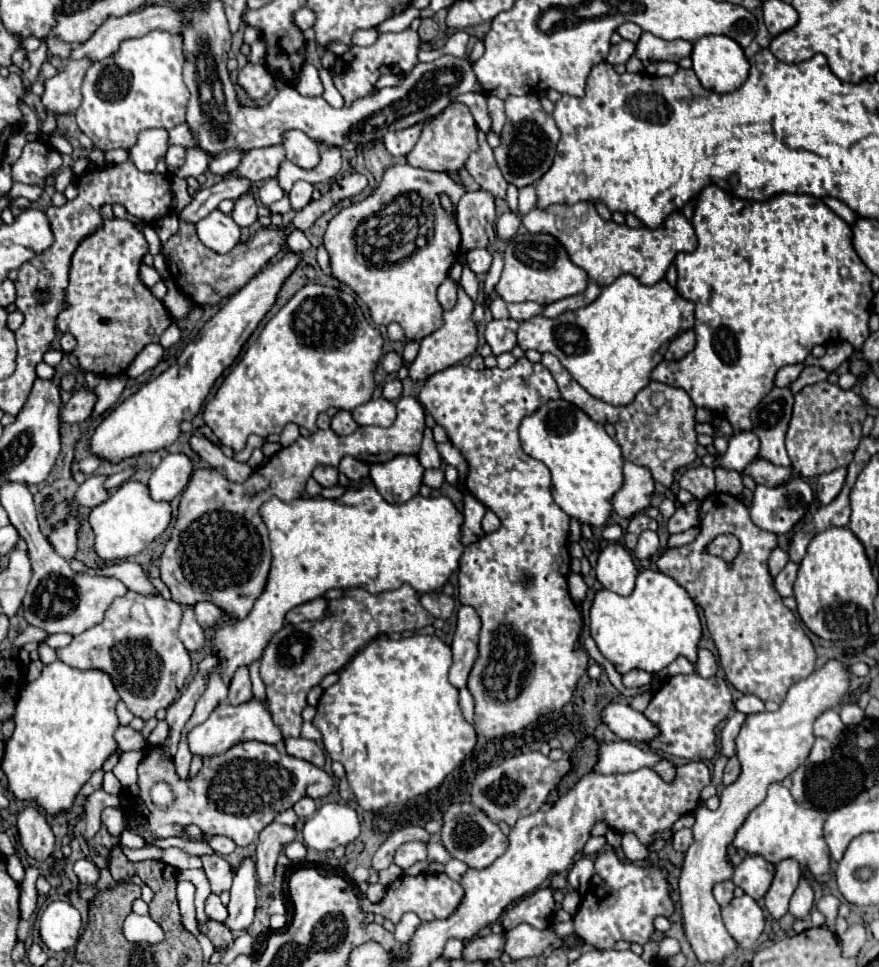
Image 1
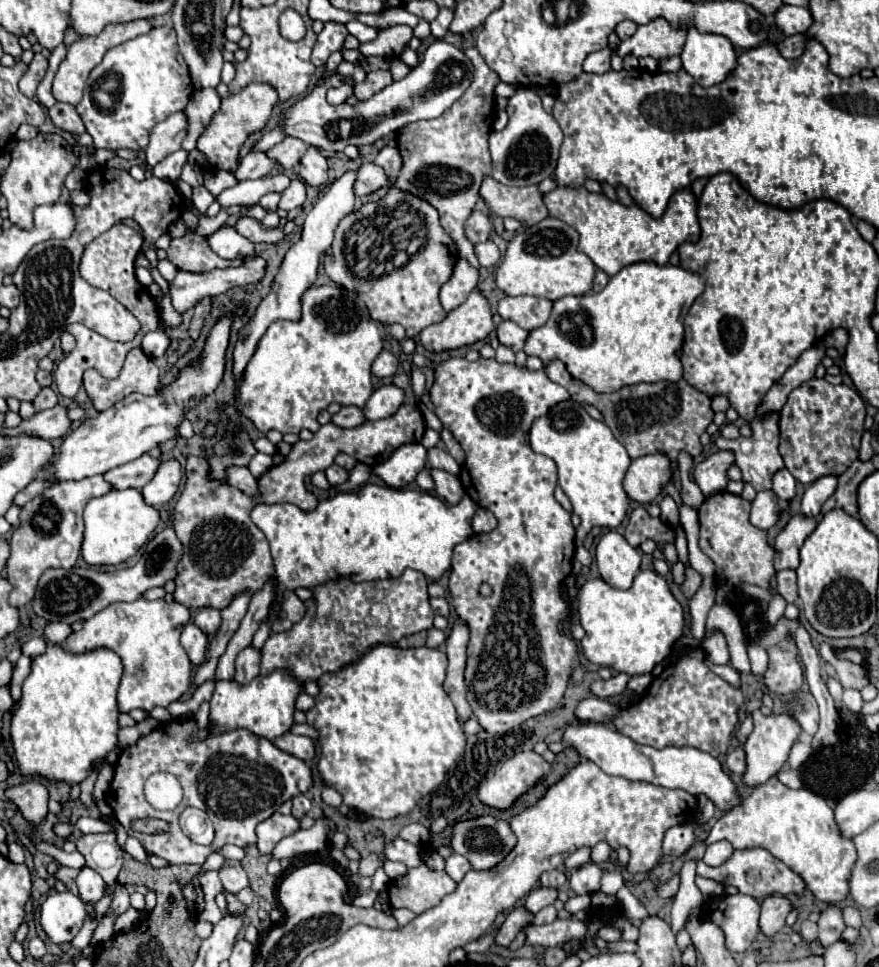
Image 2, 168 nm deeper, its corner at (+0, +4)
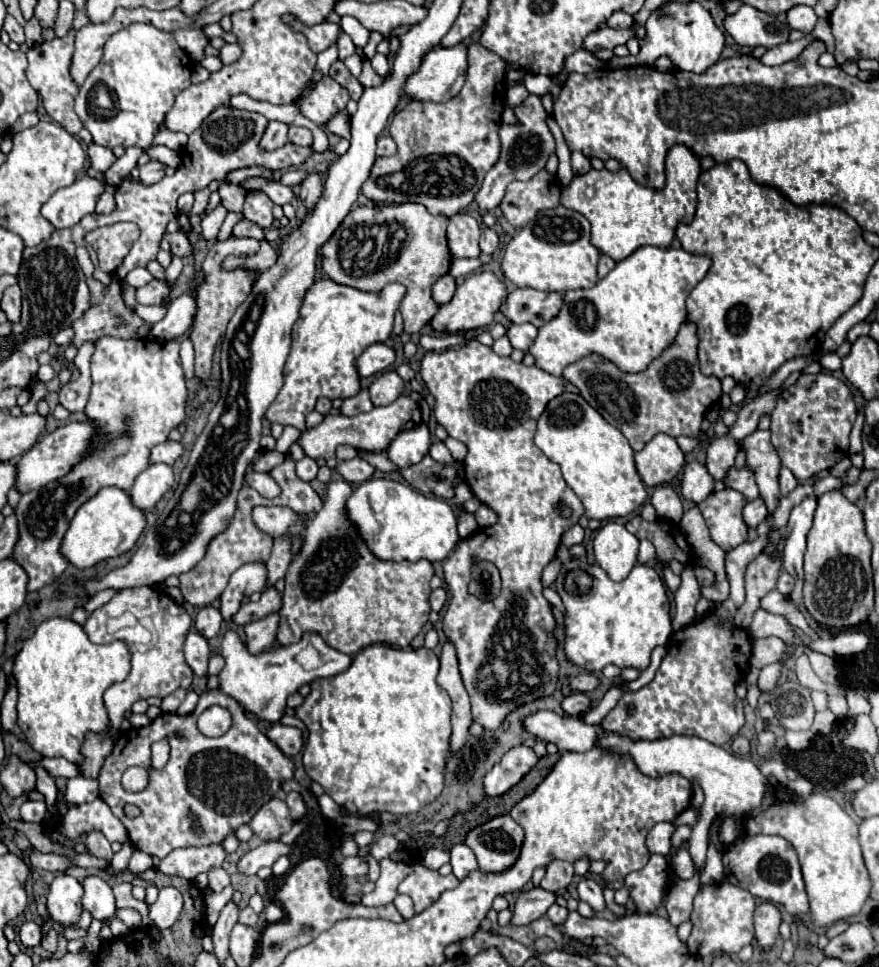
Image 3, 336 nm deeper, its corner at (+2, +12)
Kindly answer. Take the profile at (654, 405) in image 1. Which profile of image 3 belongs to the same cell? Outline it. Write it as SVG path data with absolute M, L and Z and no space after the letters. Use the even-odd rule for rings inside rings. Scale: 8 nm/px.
M686 321L682 323L674 343L664 349L662 355L658 355L642 373L620 373L612 361L600 361L596 355L588 355L564 367L564 379L576 385L580 395L610 425L624 433L634 451L640 451L656 433L668 433L672 437L696 437L701 431L704 413L720 399L720 379L702 375L696 351L696 325Z

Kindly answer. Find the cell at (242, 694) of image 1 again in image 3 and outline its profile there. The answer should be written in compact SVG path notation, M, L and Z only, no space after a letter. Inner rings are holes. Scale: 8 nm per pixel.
M272 613L272 615L266 615L260 621L254 621L254 623L244 625L246 645L248 645L248 649L252 653L260 653L266 647L272 647L274 645L276 633L278 633L278 621L280 621L280 615L278 613Z

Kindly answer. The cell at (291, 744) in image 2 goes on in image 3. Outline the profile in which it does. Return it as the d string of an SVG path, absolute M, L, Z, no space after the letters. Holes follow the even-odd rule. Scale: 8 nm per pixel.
M274 723L266 735L288 757L294 757L302 751L302 745L304 745L302 731L296 727L286 727L282 723Z

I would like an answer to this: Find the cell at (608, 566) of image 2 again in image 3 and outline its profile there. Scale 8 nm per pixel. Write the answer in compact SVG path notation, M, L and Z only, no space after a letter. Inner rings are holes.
M608 521L594 539L594 555L612 581L622 581L636 565L638 539L624 525Z

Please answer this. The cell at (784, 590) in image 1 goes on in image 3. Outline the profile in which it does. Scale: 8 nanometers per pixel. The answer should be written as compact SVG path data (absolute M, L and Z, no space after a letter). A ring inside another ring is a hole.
M782 571L780 577L778 577L778 585L776 585L776 589L778 589L782 595L790 595L792 587L794 587L794 579L792 579L786 571Z

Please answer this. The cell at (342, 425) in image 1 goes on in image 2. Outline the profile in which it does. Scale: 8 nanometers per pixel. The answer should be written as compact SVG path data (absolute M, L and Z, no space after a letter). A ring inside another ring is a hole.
M342 407L336 415L332 415L332 423L342 427L342 429L352 429L352 427L358 427L366 421L362 409L358 407Z

